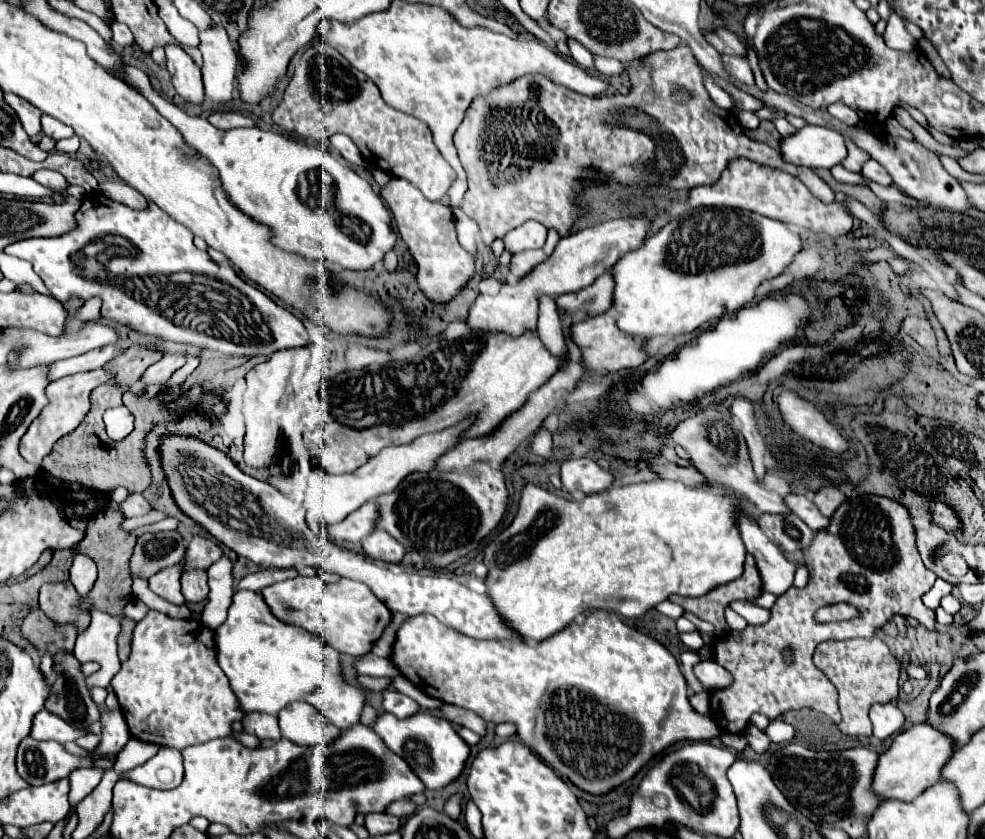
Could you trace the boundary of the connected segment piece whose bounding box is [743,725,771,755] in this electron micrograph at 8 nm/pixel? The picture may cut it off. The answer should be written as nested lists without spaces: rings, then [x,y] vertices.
[[[749,725],[747,729],[745,729],[745,739],[749,741],[749,747],[755,751],[755,753],[765,753],[767,749],[769,749],[769,745],[771,745],[771,739],[763,733],[763,731],[759,731],[757,727],[753,727],[753,725]]]

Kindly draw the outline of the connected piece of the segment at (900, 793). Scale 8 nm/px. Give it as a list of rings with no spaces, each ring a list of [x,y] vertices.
[[[919,723],[913,725],[907,731],[901,731],[887,753],[879,757],[879,765],[875,769],[875,783],[873,791],[883,795],[885,799],[901,799],[901,801],[913,801],[917,795],[921,795],[927,787],[935,785],[941,779],[943,765],[951,759],[955,743],[949,735],[935,729],[931,723]]]

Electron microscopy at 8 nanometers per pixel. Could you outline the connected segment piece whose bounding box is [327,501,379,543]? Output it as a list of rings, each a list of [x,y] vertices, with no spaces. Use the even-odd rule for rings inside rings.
[[[369,501],[361,509],[357,509],[353,515],[347,515],[341,523],[329,525],[327,535],[333,541],[361,543],[375,529],[377,519],[379,519],[379,507],[375,501]]]

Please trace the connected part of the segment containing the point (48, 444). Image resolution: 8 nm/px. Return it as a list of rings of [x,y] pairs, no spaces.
[[[97,369],[97,371],[87,371],[87,373],[77,373],[77,375],[71,375],[71,377],[63,377],[63,379],[57,379],[49,385],[49,401],[51,405],[37,417],[37,421],[31,423],[31,427],[27,429],[27,433],[23,435],[21,439],[21,445],[19,445],[19,453],[21,457],[29,463],[40,463],[45,459],[45,455],[49,455],[53,443],[57,439],[61,439],[63,435],[71,433],[73,429],[79,427],[79,423],[83,421],[83,417],[89,413],[91,409],[91,391],[97,387],[97,385],[103,385],[103,383],[111,383],[115,379],[115,375],[111,371],[105,371],[105,369]]]

